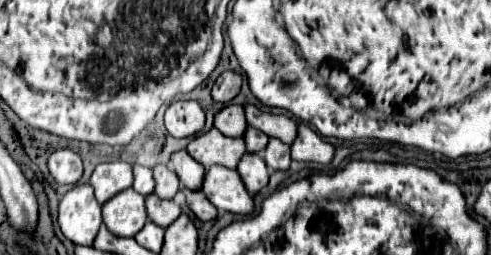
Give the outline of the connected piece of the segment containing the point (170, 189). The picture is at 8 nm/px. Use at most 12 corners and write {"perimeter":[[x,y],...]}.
{"perimeter":[[165,167],[153,169],[155,195],[173,199],[181,189],[177,175]]}

